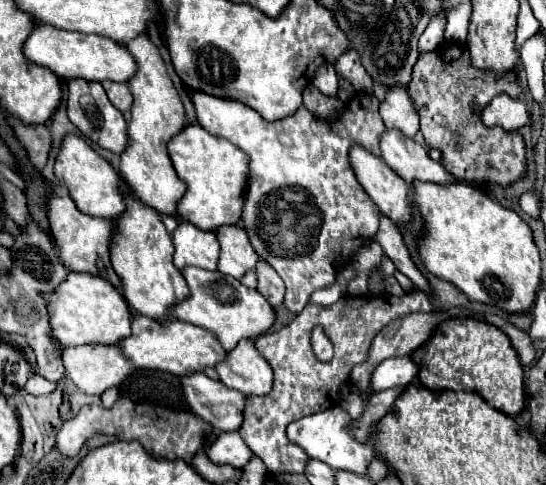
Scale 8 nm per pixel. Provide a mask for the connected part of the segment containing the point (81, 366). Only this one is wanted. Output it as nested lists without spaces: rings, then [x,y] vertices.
[[[71,346],[63,348],[61,360],[65,366],[65,374],[73,380],[73,384],[85,394],[101,396],[107,388],[121,386],[133,372],[133,364],[125,358],[125,354],[115,346]]]

